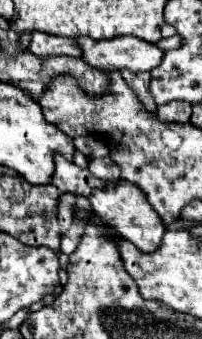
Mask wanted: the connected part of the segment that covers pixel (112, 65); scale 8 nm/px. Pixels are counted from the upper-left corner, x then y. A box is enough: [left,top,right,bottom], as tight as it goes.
[77,37,163,73]

